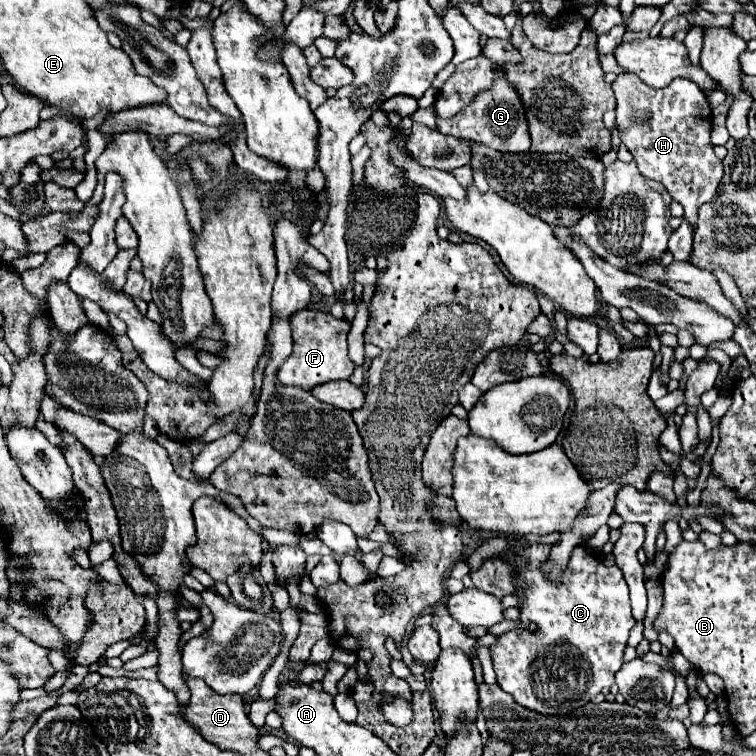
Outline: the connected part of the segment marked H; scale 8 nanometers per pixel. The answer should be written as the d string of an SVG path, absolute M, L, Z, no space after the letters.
M619 74L613 82L617 98L617 128L621 142L633 154L633 160L647 178L665 186L675 202L685 208L687 222L695 228L701 204L715 198L723 178L723 164L713 152L709 140L709 102L703 90L687 80L675 78L663 90L651 90L635 74Z

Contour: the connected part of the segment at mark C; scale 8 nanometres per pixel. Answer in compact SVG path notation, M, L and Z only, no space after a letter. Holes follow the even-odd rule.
M531 544L517 546L515 550L505 554L505 558L511 560L511 564L517 568L515 584L521 590L519 620L523 626L499 636L499 642L489 648L497 674L497 684L505 692L509 692L515 702L541 714L559 716L585 706L595 694L607 692L613 686L613 676L623 664L623 650L627 646L629 630L635 626L635 618L631 614L629 604L629 586L617 566L601 564L597 556L587 554L583 546L579 546L573 550L571 562L561 578L561 584L555 584L543 578L543 572L539 570L541 562L547 560L549 548L549 544ZM527 622L535 624L535 632L527 630Z

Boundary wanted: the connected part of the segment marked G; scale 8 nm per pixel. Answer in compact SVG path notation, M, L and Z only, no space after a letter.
M501 64L497 66L499 66L499 82L495 84L495 90L487 90L487 94L479 94L479 98L475 98L475 102L471 102L471 106L467 106L463 114L451 118L451 122L443 122L441 118L437 118L439 132L481 142L499 152L511 152L511 154L527 152L531 140L527 132L527 122L523 118L523 104L519 102L519 96L511 90L511 86L507 86L507 80L503 78L503 66Z

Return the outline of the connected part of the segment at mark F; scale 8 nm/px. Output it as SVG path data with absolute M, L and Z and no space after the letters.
M299 310L291 314L291 330L293 330L293 352L291 356L279 366L277 382L283 386L297 386L303 390L313 390L319 384L329 380L349 378L353 372L353 362L347 356L347 334L349 324L339 320L323 310Z

